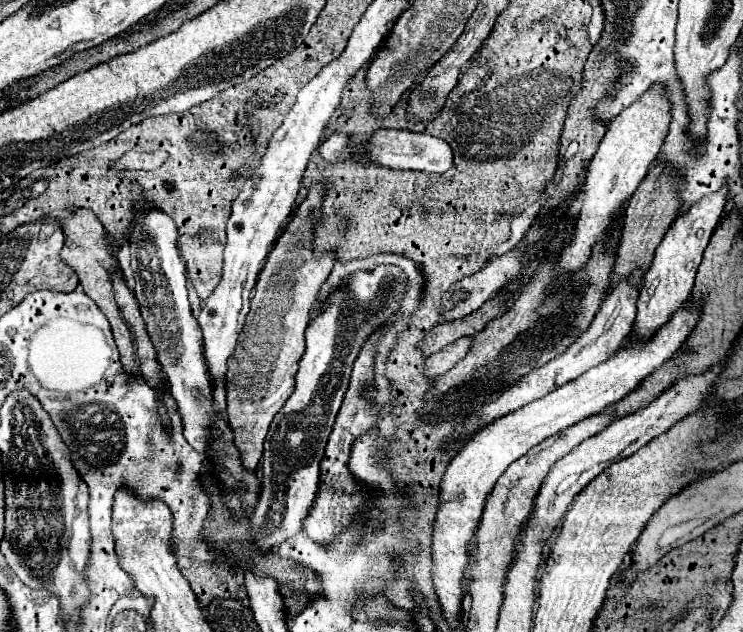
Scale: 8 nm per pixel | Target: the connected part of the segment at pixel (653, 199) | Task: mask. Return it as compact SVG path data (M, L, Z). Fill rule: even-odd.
M656 163L654 167L650 167L648 177L638 187L638 193L634 193L634 197L630 199L630 205L626 209L620 245L616 249L616 261L614 261L614 267L612 267L608 291L612 291L620 281L628 279L628 275L632 271L640 269L640 271L646 273L648 267L652 265L654 251L660 245L666 229L672 225L676 211L678 211L678 205L680 205L680 199L674 193L674 177L668 175L668 173L670 173L670 169L666 165Z

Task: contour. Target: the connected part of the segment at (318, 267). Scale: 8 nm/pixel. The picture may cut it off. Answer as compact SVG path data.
M312 185L296 217L268 253L268 261L250 301L250 313L246 315L246 323L238 339L238 349L230 359L226 375L228 419L240 451L242 467L252 473L260 469L262 443L270 421L294 391L294 377L304 355L304 331L310 323L310 313L316 307L318 291L334 267L332 253L316 259L310 243L312 227L320 217L320 205L326 195L324 191L326 187Z

